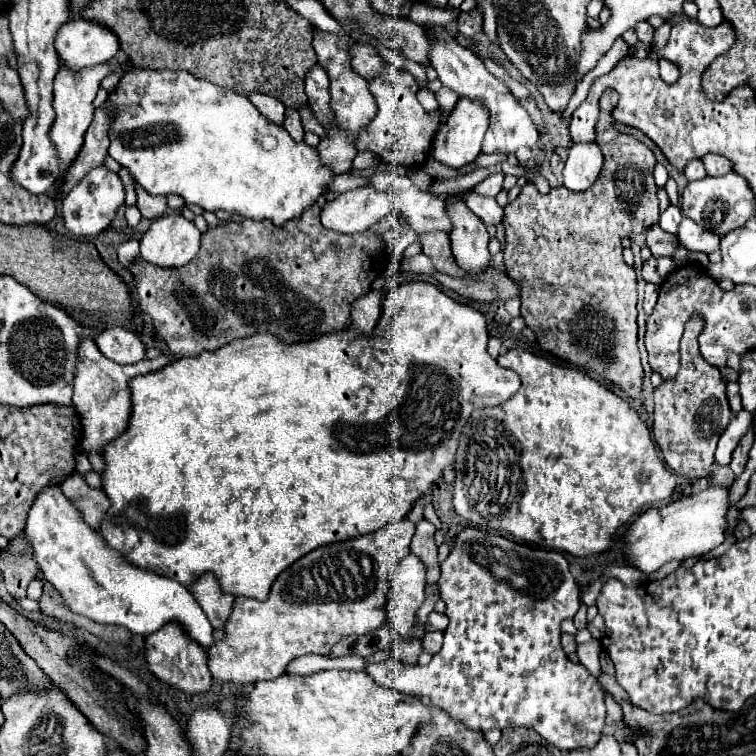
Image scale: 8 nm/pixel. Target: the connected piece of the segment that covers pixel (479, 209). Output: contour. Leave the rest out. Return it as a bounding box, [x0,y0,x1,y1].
[460,192,504,226]

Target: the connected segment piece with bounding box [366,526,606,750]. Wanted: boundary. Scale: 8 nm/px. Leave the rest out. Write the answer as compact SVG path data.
M466 526L462 528L454 542L452 542L452 552L450 556L442 562L442 576L438 580L438 588L440 588L440 598L446 602L446 616L450 618L448 628L444 630L444 644L442 650L438 654L434 654L432 662L422 668L422 666L408 666L408 664L398 664L396 660L388 660L388 662L380 662L380 664L370 664L366 668L366 672L382 686L394 688L402 694L414 694L418 698L428 698L432 700L434 706L446 710L456 722L462 722L466 728L476 730L476 732L488 732L488 730L506 730L506 728L516 728L516 726L526 726L526 728L534 728L542 738L546 738L550 744L554 744L560 750L574 750L580 746L594 746L598 742L598 736L602 736L604 732L604 716L606 716L606 706L604 706L604 694L600 684L596 682L596 678L582 666L582 664L574 664L568 660L568 656L562 650L560 644L560 622L564 618L572 618L578 608L580 608L580 588L574 580L574 576L570 574L568 568L568 560L562 552L556 550L542 550L542 548L530 548L526 544L518 544L514 540L508 540L500 534L490 534L486 530L480 528L472 528Z

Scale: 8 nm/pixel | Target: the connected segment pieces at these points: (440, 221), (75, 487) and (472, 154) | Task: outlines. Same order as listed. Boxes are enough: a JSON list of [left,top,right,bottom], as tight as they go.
[[386,176,452,236],[60,472,110,528],[430,98,488,168]]

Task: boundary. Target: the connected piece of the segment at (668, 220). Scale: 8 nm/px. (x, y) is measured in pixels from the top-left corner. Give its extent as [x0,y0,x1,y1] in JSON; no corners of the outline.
[658,206,682,234]

